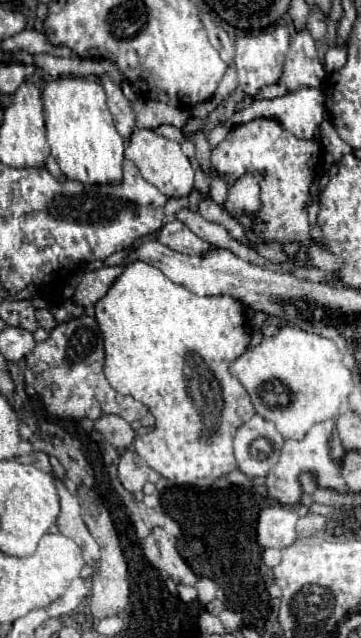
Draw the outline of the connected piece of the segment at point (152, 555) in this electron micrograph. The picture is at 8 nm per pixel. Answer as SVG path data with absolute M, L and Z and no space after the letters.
M155 527L142 543L145 557L164 579L171 578L177 585L195 585L195 573L185 565L175 549L175 539L163 529Z

